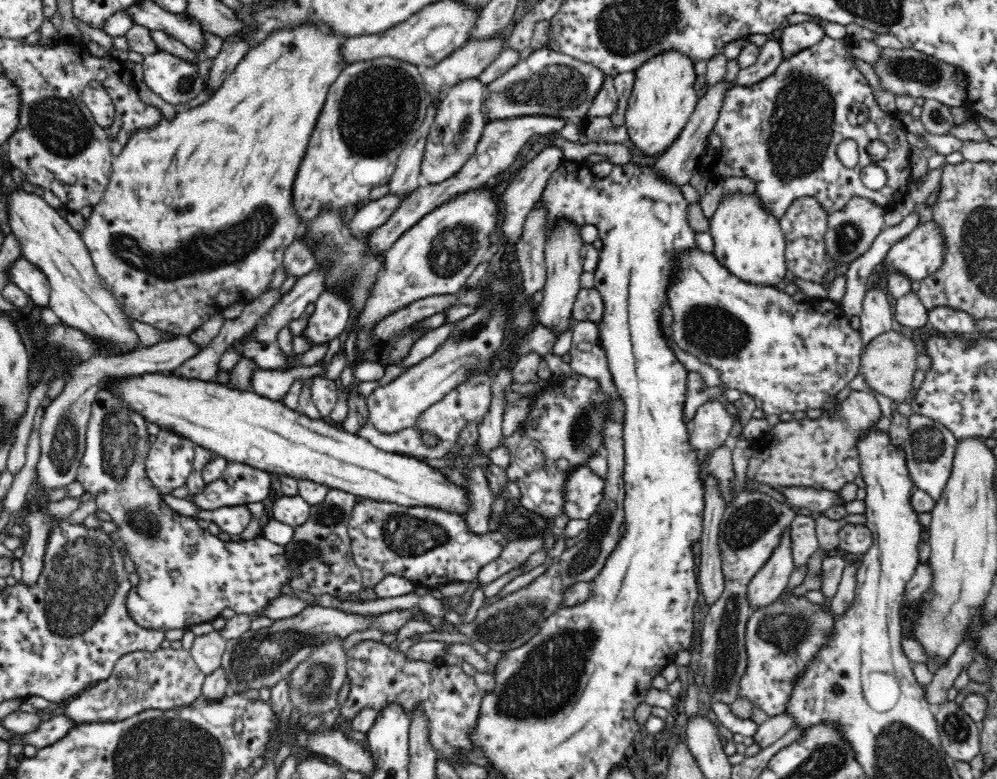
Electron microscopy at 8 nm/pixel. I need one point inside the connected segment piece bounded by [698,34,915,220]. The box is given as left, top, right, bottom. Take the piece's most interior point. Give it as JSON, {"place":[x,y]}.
{"place":[782,133]}

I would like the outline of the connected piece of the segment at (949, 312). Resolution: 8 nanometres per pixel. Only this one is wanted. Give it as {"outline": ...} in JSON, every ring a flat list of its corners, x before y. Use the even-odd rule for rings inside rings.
{"outline":[[937,306,928,313,927,325,946,335,961,335,969,332,971,336,979,335,974,317,961,310,947,306]]}

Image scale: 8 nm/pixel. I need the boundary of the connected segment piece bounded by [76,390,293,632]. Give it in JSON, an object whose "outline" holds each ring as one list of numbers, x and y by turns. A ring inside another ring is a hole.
{"outline":[[100,390,96,395,95,401,91,406,91,416,88,422,88,426,84,431,85,437,85,451,80,460,80,466,76,472,76,480,80,482,84,488,84,492,94,494,94,498,108,498,108,496,116,496,120,490,122,490,122,504,96,504,97,510,103,510,106,514,110,514,111,521,116,525,116,534,118,539,122,541,125,546,124,554,130,556,134,563,135,572,139,576,139,585,133,587,128,596,126,596,126,609,128,609,129,618,141,628,146,630,162,630,166,632,168,630,186,629,189,630,191,626,196,624,213,622,219,618,220,613,224,608,232,608,234,612,238,614,250,614,250,612,256,612,260,608,264,608,266,604,270,604,276,596,280,593,280,586,286,584,288,580,293,576,290,571,290,565,286,561,286,555,284,555,284,547,270,542,267,538,264,538,262,534,258,537,250,539,241,539,238,542,224,542,218,539,206,529,202,529,195,517,185,516,180,513,176,513,172,508,168,507,164,501,164,495,154,486,154,483,149,479,147,472,145,471,145,460,149,452,149,448,152,443,152,438,147,431,147,421,142,417,136,415,136,412,131,412,128,407,122,405,122,401,118,397,114,397,110,391]]}

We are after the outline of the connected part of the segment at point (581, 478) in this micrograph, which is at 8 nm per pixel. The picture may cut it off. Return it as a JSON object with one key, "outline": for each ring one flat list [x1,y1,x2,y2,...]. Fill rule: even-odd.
{"outline":[[587,464,572,468,566,476,563,512,570,520,589,520,602,500,604,479]]}

